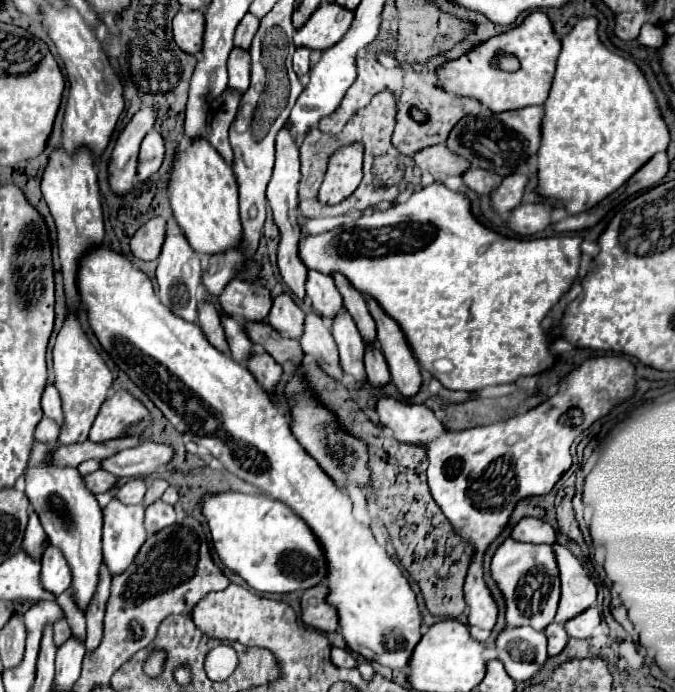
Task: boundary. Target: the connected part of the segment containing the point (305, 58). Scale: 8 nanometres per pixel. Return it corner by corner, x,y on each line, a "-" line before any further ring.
297,47
295,49
295,55
293,55
293,67
295,67
295,73
299,77
305,77
311,69
309,65
309,49
307,47

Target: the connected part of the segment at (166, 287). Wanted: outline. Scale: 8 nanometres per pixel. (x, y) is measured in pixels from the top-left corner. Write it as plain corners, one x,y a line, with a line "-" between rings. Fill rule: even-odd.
173,217
167,219
167,239
163,243
159,265
157,265
157,283
159,283
159,299
165,307
169,307
175,315
179,315
185,321
197,319
197,287
201,283
201,259
199,255
189,247
187,239
183,237
179,225
173,221

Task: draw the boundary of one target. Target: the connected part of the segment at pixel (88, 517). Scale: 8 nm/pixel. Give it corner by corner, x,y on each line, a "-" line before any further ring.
37,439
33,441
29,465
25,471
25,493
41,519
49,543
63,551
73,575
73,601
83,613
87,613
91,599
95,597
99,569
103,565
103,513
95,501
95,495
87,489
83,475
75,467
55,463
55,447
57,443
43,443

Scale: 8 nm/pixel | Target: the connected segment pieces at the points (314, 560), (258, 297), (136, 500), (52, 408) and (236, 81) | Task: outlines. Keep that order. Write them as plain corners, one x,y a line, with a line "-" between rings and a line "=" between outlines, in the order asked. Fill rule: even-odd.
239,491
205,493
201,513
211,529
213,547
221,563
245,579
259,593
305,591
325,581
327,567
311,529
285,503
267,495
=
243,279
231,281
219,295
219,303
229,315
247,321
263,321
273,307
273,299
261,283
247,283
=
131,479
115,491
115,499
125,505
139,505
143,503
143,495
147,491
147,483
143,479
=
47,383
43,389
43,397
41,397
41,407
43,413
51,419
57,421
57,425
63,421
63,413
61,413
61,399
59,399
59,391
55,389
53,383
=
233,47
229,55
229,87
237,91
247,91
249,87
249,71
251,71
251,55
241,47

